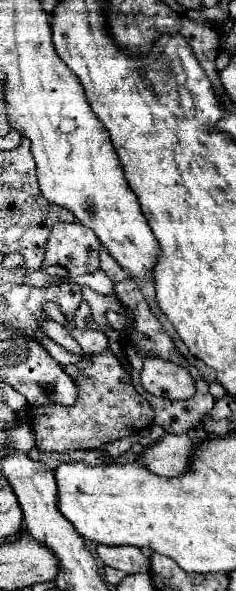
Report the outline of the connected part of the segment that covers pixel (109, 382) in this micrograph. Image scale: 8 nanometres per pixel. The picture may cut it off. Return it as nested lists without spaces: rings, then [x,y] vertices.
[[[107,347],[101,353],[83,355],[77,365],[67,365],[65,371],[73,377],[79,397],[77,405],[31,405],[29,413],[33,419],[33,431],[37,437],[37,449],[45,453],[67,453],[67,451],[85,451],[99,449],[105,443],[113,443],[123,437],[131,437],[153,423],[153,409],[145,397],[141,397],[133,383],[131,375],[121,367],[119,359]]]

